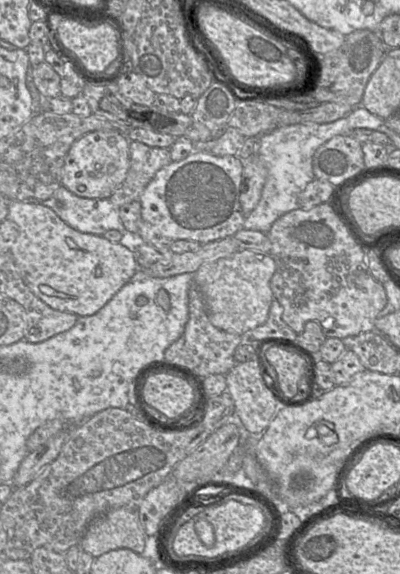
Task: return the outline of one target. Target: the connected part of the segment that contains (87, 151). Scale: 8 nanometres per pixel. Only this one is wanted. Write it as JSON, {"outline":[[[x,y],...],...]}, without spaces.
{"outline":[[[120,131],[85,134],[71,146],[64,162],[61,185],[76,196],[109,199],[124,182],[130,167],[130,141]]]}

